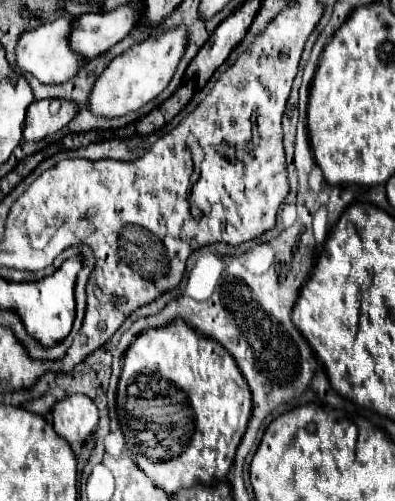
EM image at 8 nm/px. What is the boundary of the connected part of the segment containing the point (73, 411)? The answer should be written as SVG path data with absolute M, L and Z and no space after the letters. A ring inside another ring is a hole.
M72 394L52 408L54 430L72 446L80 446L98 424L98 408L84 394Z

